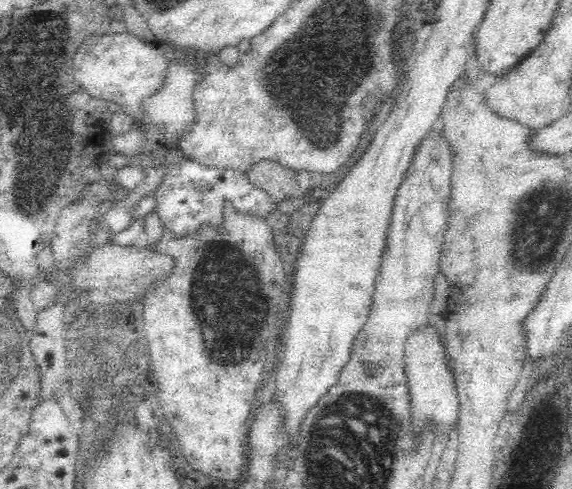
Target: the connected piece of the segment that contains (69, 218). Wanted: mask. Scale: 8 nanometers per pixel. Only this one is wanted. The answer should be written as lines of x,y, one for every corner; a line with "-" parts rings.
100,180
89,188
87,199
79,205
68,205
61,213
53,236
55,264
72,264
72,258
80,254
82,248
90,244
92,234
89,225
97,216
102,202
115,199
114,188

